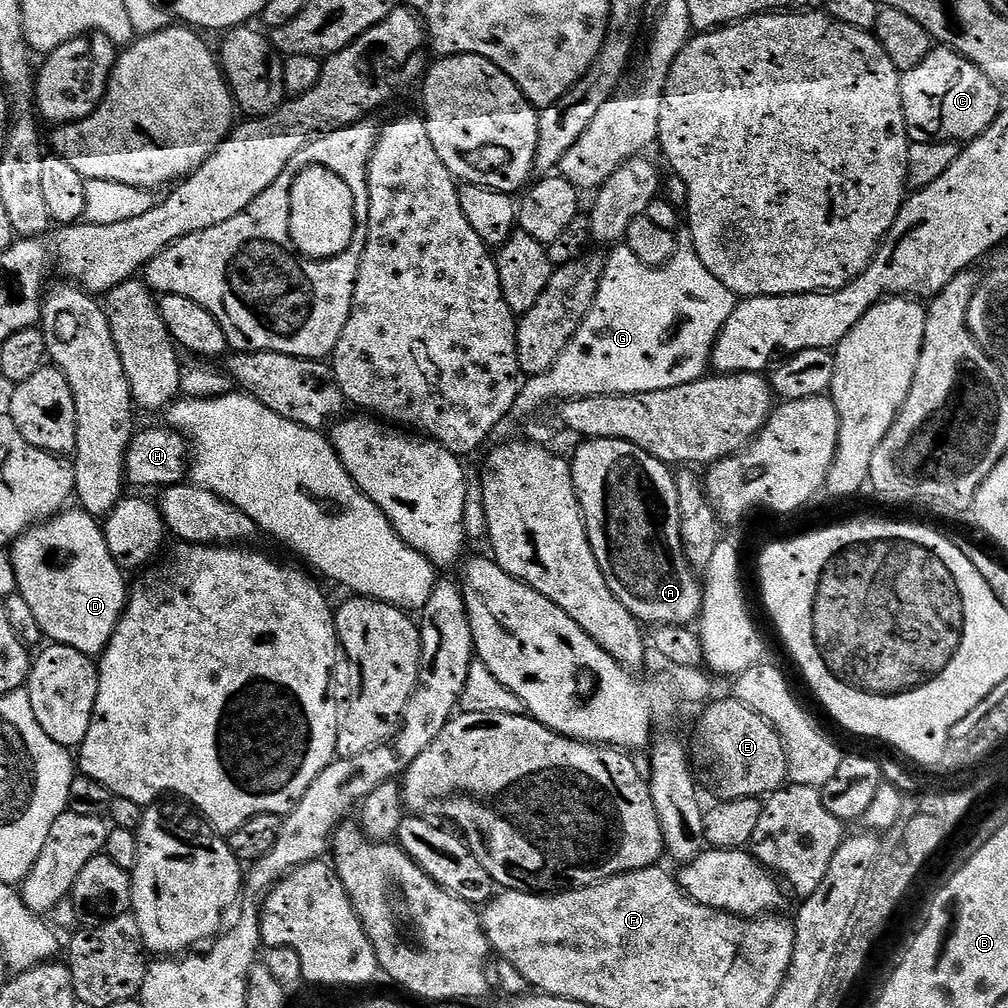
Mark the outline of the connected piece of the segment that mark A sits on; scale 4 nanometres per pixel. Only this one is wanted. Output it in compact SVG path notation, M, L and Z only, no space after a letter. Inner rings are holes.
M591 438L577 446L576 453L570 456L570 467L594 558L622 606L626 606L626 610L630 610L637 620L648 626L691 625L699 617L704 590L698 576L692 573L695 572L693 565L689 564L681 548L678 490L673 469L625 440Z

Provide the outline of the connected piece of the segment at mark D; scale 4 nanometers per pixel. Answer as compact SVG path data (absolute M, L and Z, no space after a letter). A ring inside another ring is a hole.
M61 510L43 522L33 524L11 542L10 557L16 575L16 590L34 612L38 626L49 641L65 644L96 658L103 653L116 629L130 588L127 583L124 585L121 565L113 558L97 517L83 510L68 511Z

